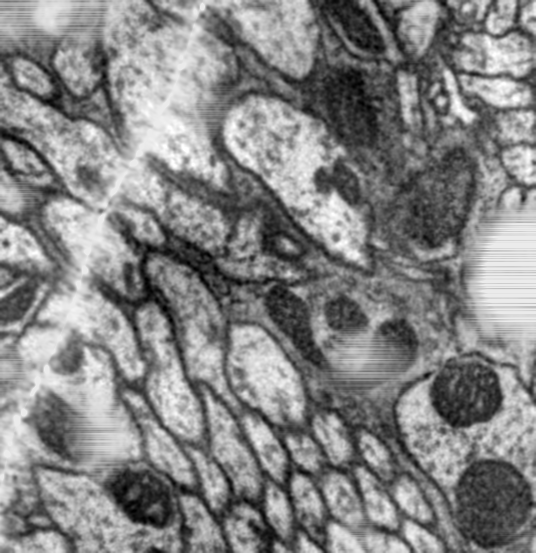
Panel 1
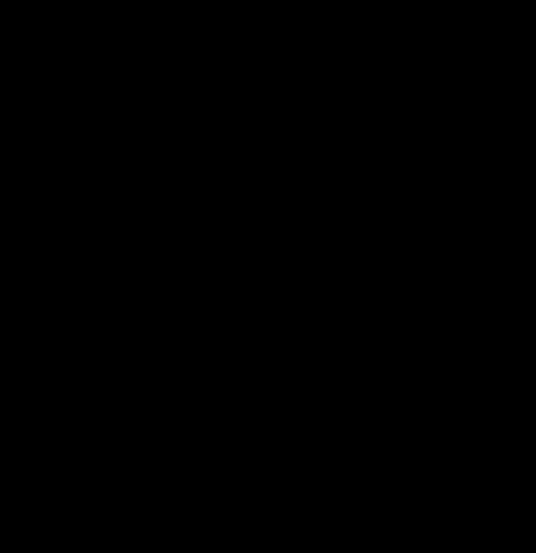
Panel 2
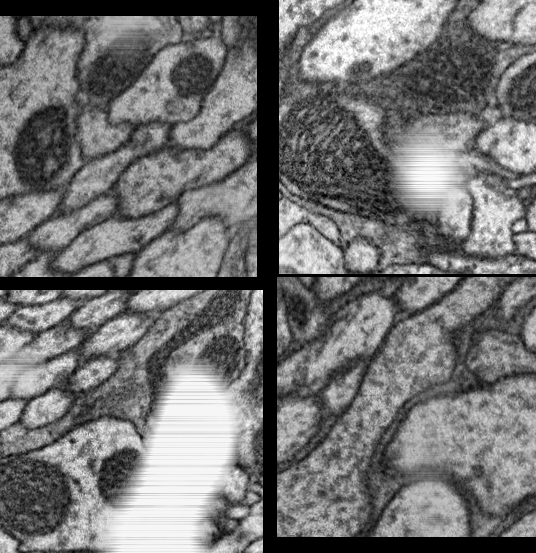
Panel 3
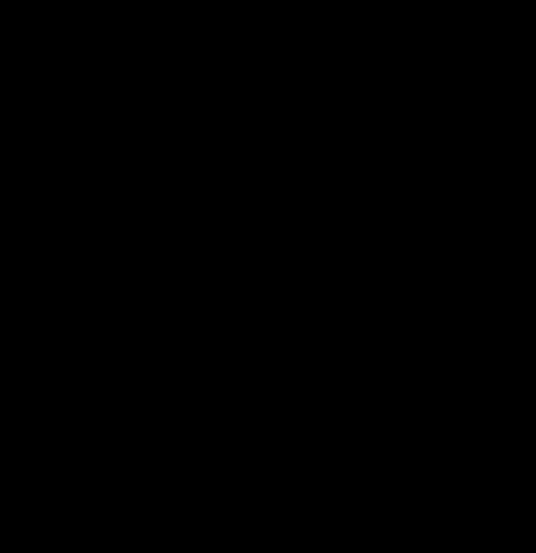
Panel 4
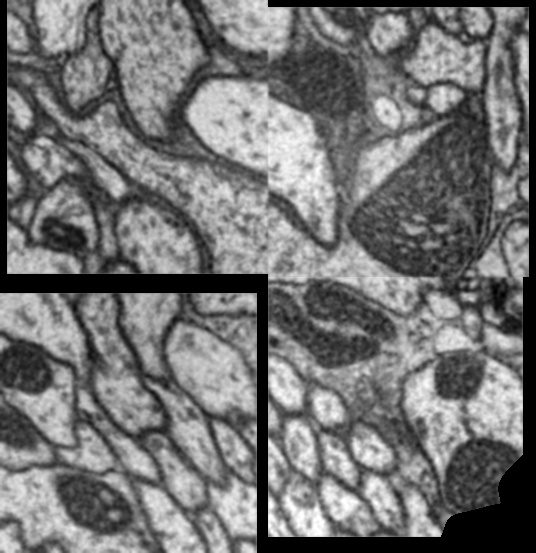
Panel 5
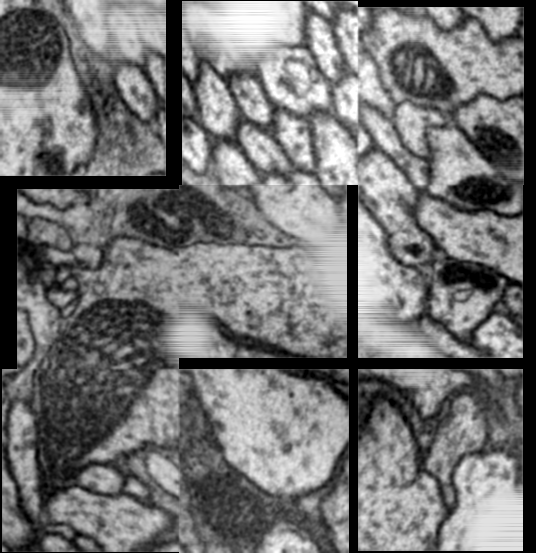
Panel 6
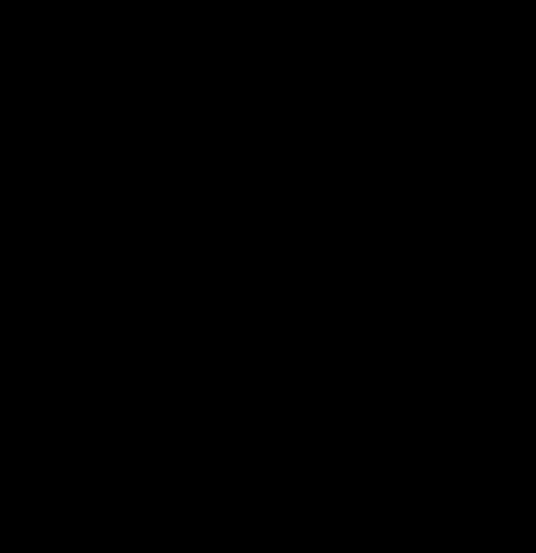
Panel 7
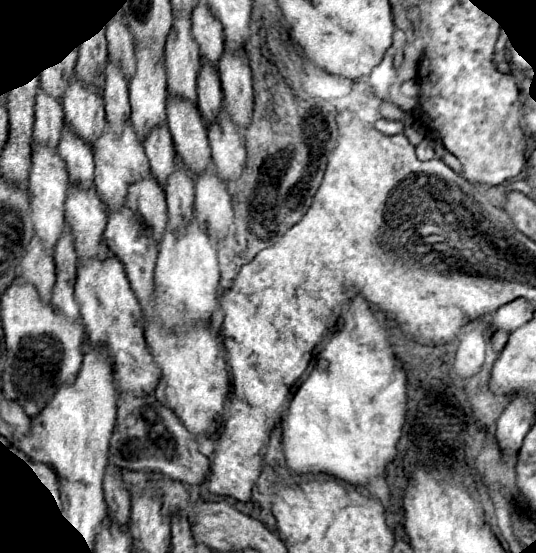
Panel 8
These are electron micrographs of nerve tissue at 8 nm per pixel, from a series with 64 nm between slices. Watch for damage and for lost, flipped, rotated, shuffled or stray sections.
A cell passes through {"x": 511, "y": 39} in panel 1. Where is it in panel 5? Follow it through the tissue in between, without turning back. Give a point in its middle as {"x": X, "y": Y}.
{"x": 434, "y": 57}

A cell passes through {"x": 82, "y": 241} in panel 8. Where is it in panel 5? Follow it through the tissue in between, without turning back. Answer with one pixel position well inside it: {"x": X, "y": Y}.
{"x": 185, "y": 483}

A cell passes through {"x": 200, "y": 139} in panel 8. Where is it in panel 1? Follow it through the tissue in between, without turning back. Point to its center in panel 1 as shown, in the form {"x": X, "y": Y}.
{"x": 341, "y": 496}

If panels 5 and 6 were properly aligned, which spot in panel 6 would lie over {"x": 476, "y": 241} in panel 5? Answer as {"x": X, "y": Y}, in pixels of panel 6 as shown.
{"x": 64, "y": 344}

